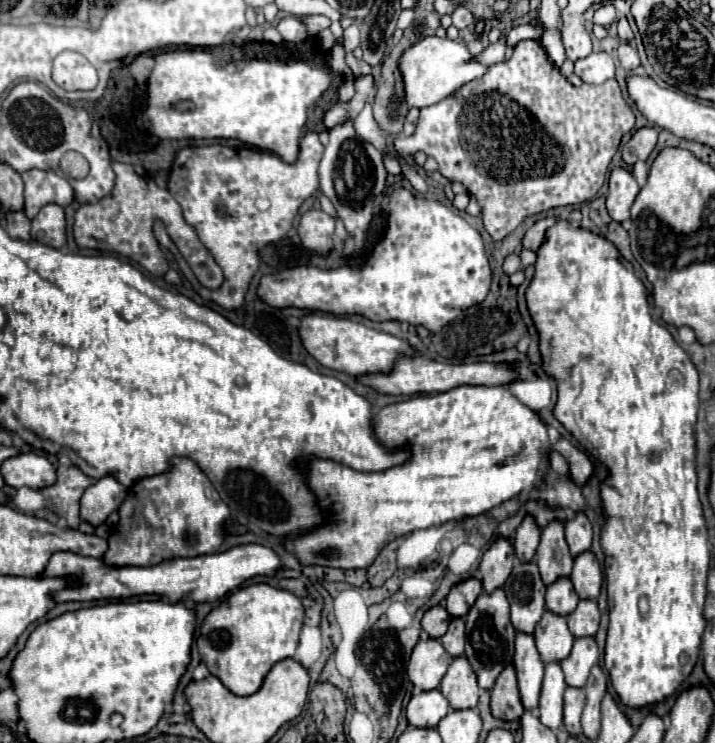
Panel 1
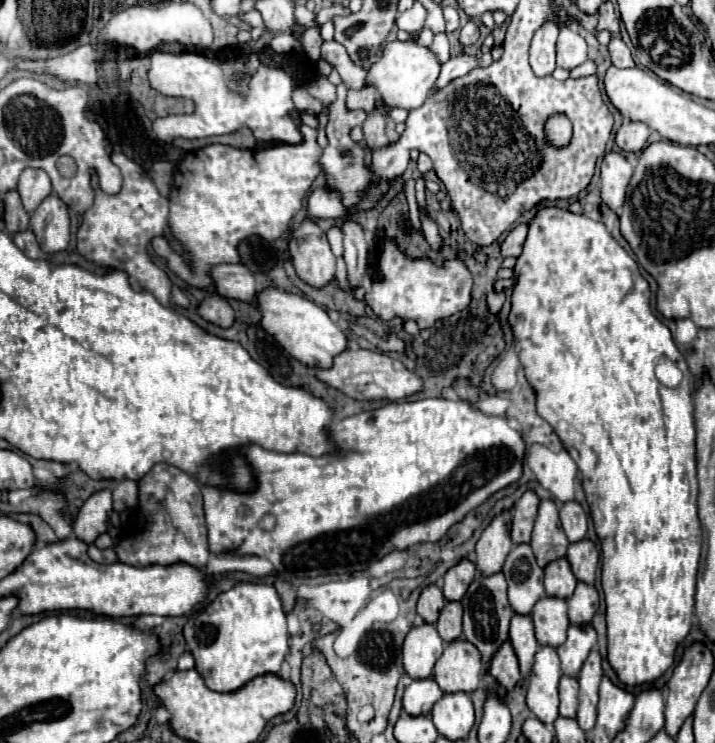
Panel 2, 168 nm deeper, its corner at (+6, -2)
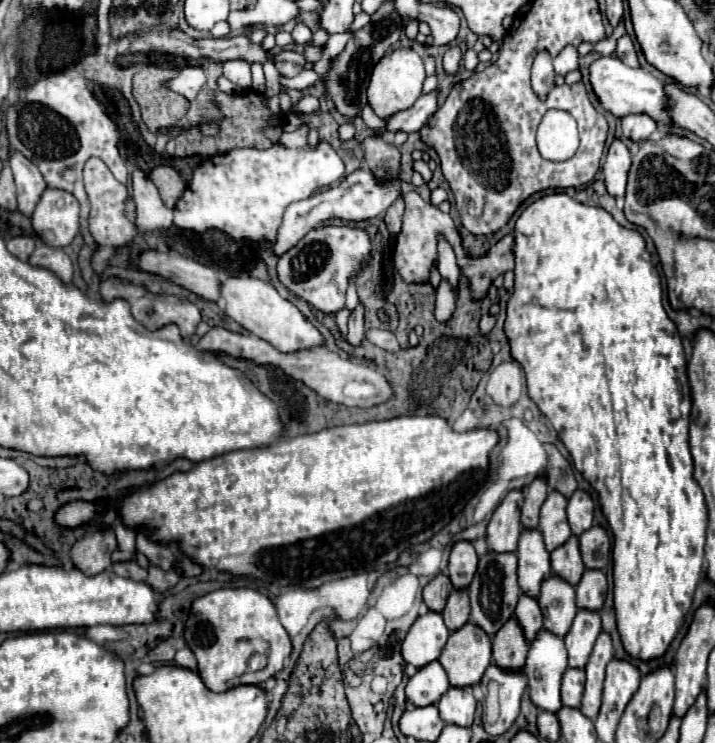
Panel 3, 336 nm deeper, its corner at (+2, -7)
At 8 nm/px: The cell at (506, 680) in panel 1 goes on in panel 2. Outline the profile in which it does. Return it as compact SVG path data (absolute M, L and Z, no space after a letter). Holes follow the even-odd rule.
M505 641L495 653L493 659L489 663L489 673L497 679L497 683L505 689L511 691L519 679L521 679L521 671L519 671L519 663L517 663L517 655L513 651L511 641Z

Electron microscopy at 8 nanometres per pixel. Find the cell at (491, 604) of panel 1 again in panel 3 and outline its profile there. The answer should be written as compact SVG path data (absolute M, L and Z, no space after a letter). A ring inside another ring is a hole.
M487 552L479 560L479 568L475 572L473 582L467 588L469 598L471 598L471 622L479 626L487 636L495 636L499 628L513 618L517 600L521 596L521 588L517 584L517 556L515 552L505 552L505 554L495 554Z

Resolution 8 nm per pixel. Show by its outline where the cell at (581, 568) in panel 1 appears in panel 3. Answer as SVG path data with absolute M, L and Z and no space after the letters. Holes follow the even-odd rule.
M593 526L591 530L583 532L579 536L579 550L583 556L583 564L587 570L599 570L605 568L609 562L611 542L603 528Z

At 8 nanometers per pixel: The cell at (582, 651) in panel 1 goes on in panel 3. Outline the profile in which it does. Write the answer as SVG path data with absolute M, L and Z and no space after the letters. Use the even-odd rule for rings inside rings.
M577 612L569 634L565 636L565 648L569 652L571 668L585 668L595 646L597 636L601 634L599 612Z

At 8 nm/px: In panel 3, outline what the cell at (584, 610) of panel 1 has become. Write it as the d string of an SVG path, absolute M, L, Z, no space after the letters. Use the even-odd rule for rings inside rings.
M587 570L575 588L577 608L601 610L607 596L607 578L599 570Z

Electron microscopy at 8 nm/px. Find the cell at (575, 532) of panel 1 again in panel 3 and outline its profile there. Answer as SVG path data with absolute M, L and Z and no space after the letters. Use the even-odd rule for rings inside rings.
M575 490L567 504L567 520L575 536L581 536L593 526L593 500L587 492Z

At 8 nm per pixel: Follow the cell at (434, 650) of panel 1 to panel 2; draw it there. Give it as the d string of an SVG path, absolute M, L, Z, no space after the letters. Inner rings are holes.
M433 623L413 625L403 643L403 667L411 679L427 679L443 653L443 639Z

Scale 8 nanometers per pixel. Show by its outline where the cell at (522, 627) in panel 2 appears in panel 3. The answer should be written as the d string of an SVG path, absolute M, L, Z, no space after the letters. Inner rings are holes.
M521 594L521 600L517 602L517 610L515 610L515 618L523 630L523 636L525 640L531 644L537 634L541 632L543 628L543 618L541 618L541 610L539 610L539 604L537 600Z

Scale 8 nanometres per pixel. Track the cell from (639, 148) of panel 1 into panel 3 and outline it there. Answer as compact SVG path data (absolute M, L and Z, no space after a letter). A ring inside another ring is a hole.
M637 114L637 116L625 116L621 128L623 128L623 138L629 138L633 142L645 142L657 130L657 124L649 116Z

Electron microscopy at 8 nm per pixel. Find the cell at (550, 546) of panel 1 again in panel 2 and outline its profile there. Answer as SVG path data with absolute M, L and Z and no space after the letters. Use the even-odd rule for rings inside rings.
M543 499L539 503L539 515L531 537L531 547L541 567L567 555L569 541L559 521L559 509L551 499Z

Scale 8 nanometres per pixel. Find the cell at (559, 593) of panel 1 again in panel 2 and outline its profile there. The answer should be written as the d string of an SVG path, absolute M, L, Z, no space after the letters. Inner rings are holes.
M555 559L553 563L549 563L549 567L545 567L545 589L547 595L551 597L559 597L559 599L569 599L575 591L577 579L571 571L571 565L565 559Z

